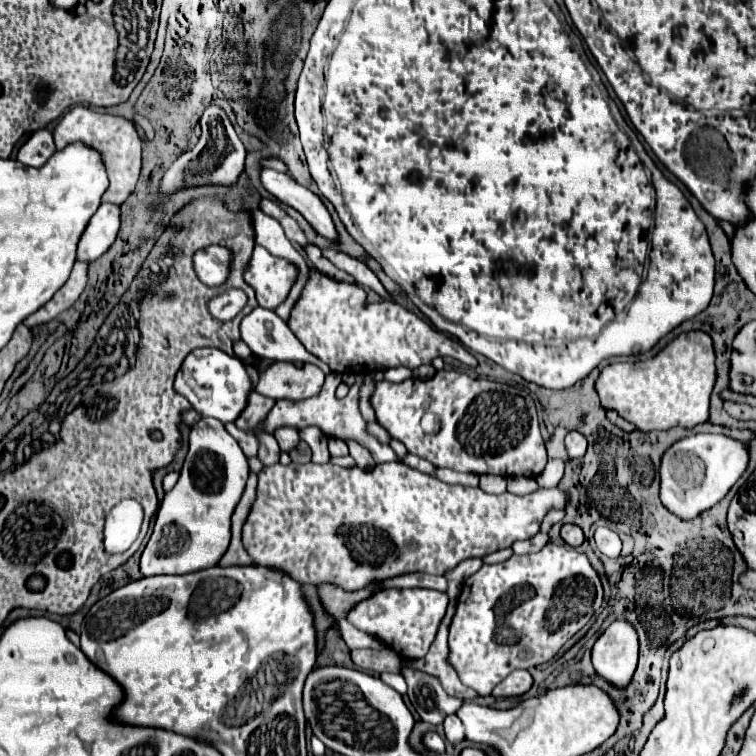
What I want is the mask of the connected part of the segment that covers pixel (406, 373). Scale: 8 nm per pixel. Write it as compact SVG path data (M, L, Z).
M397 367L397 369L389 369L389 373L383 373L383 379L389 381L389 383L399 383L399 381L405 381L409 379L413 373L405 367Z

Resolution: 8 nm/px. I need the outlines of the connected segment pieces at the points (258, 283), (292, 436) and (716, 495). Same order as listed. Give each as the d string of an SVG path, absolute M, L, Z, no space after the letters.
M259 245L253 249L253 257L243 273L245 283L255 289L257 301L263 309L275 309L281 301L285 301L295 277L297 271L291 263L269 255L269 251Z
M279 427L279 429L275 429L273 435L275 435L281 451L291 451L299 443L299 431L293 427Z
M697 433L673 443L661 457L661 503L681 521L693 521L703 511L717 505L735 481L743 475L749 461L745 443L725 435Z

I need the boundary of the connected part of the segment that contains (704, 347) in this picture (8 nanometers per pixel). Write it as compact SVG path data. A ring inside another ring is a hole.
M689 331L675 337L653 359L643 363L607 365L595 391L603 409L617 411L623 419L641 431L657 431L671 427L695 427L709 417L709 395L715 383L713 343L703 331Z

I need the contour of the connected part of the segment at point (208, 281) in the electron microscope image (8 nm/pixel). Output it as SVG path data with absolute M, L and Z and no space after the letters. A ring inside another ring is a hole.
M211 245L203 251L197 251L193 257L195 271L199 279L205 285L221 285L227 279L229 263L231 263L231 251L219 245Z

